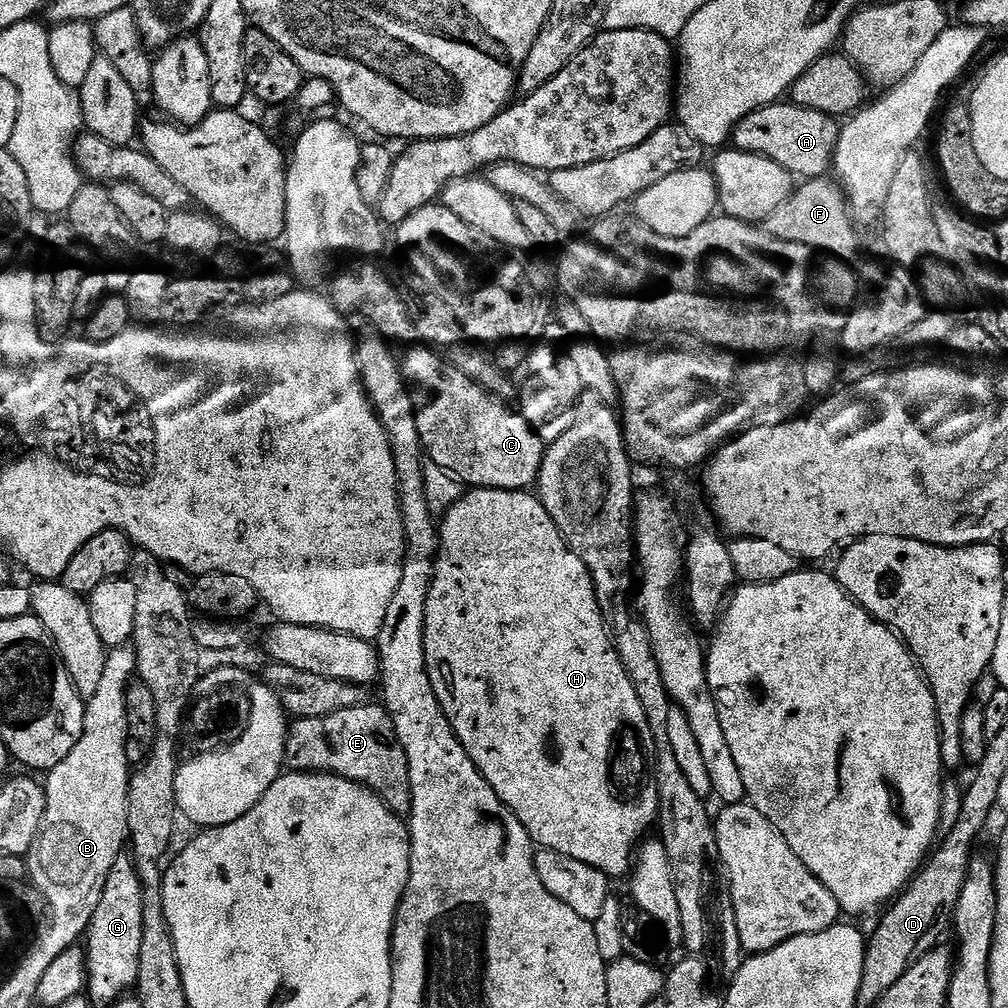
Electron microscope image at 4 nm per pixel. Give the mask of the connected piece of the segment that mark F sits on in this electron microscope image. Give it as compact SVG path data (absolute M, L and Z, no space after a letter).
M827 175L805 179L801 184L804 184L801 188L800 185L793 187L786 202L782 202L772 214L765 217L765 229L780 240L797 241L821 254L838 256L845 262L852 262L860 252L860 236L852 225L854 212L843 187Z

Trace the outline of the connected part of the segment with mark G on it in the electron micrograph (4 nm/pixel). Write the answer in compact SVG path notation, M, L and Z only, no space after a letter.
M121 854L110 866L110 878L106 878L104 893L92 911L86 933L86 996L93 1005L115 1005L135 989L143 933L144 888L131 855Z

